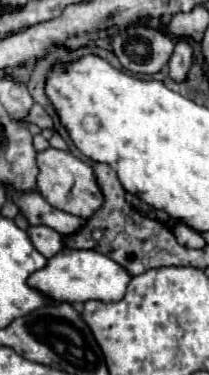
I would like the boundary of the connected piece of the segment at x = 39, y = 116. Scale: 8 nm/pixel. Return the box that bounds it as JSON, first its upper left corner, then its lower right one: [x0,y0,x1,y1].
[24,104,52,128]

